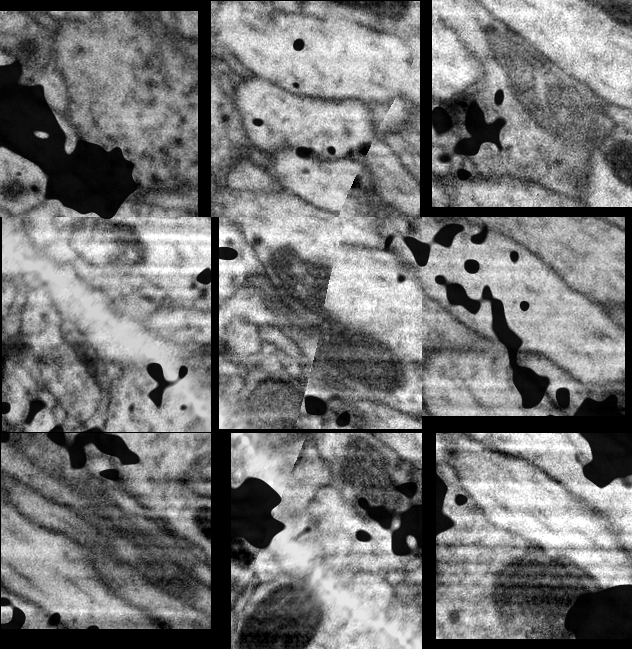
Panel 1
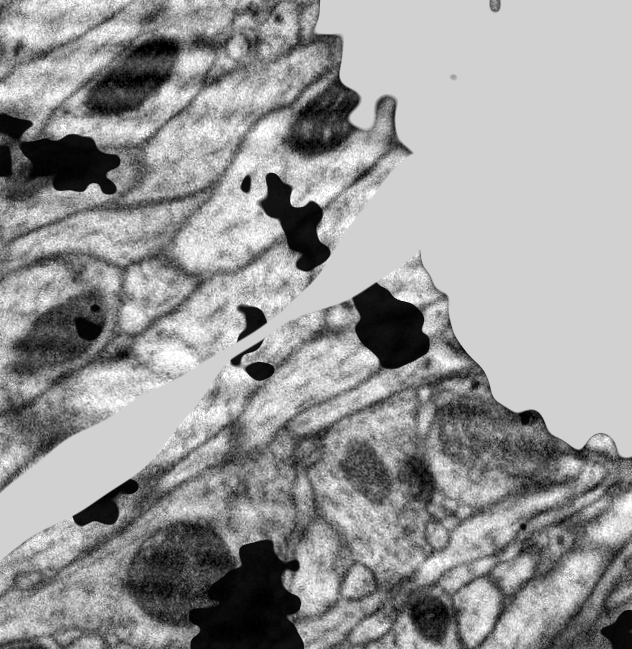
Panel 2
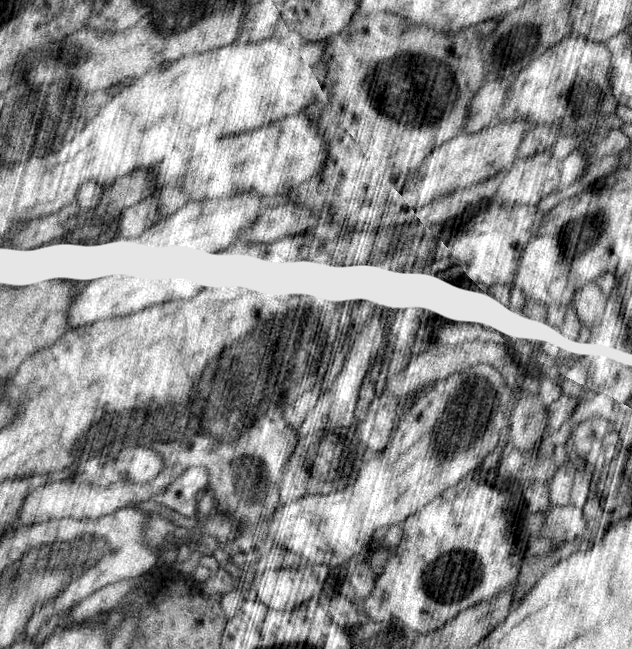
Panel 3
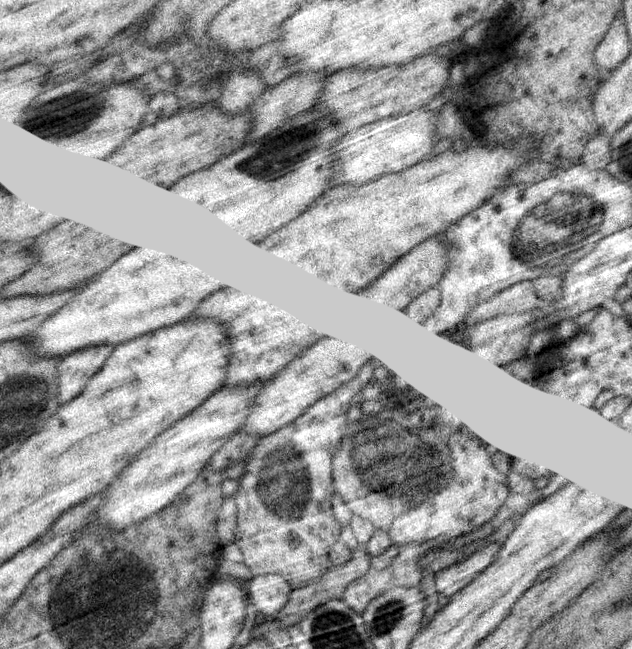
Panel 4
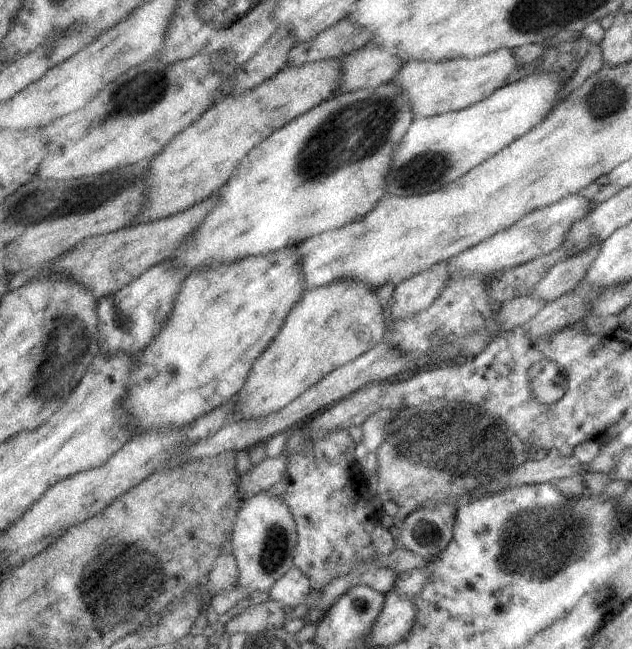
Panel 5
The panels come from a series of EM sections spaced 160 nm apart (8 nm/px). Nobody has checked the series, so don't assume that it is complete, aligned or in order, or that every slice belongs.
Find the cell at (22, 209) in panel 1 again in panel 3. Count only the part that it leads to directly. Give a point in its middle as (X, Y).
(529, 180)

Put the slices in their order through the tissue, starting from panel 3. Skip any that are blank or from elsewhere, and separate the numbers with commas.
3, 1, 4, 2, 5

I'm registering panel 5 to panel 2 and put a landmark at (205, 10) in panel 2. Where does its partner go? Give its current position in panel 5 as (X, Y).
(166, 56)

